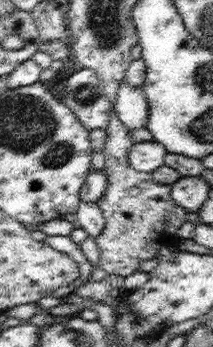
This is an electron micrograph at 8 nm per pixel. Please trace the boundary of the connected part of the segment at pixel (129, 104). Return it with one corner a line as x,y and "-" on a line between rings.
120,83
116,95
116,115
122,121
122,125
130,131
138,131
148,125
150,111
142,87
128,87

